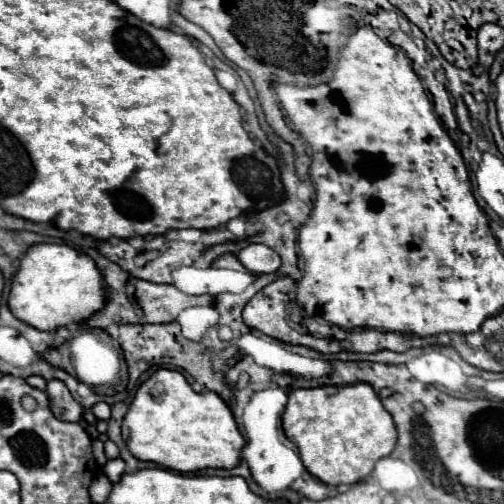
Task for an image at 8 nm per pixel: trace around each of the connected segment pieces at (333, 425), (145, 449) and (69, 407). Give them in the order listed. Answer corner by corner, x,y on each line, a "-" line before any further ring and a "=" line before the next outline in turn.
355,383
347,387
315,387
315,389
293,389
289,403
283,413
283,429
301,455
307,471
327,485
351,485
367,479
381,457
387,457
397,443
397,429
391,415
383,409
381,399
367,383
=
157,369
139,389
123,419
127,449
141,461
153,461
171,471
233,469
241,463
245,437
239,433
229,405
213,391
195,393
179,371
=
55,379
49,381
45,391
49,395
51,411
57,419
71,421
71,423
77,423
83,419
83,407
71,397
71,393
67,391
67,387
61,381
55,381

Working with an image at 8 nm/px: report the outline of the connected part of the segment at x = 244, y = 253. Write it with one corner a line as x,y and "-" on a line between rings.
249,245
237,253
237,259
255,275
275,273
281,269
281,257
267,245

